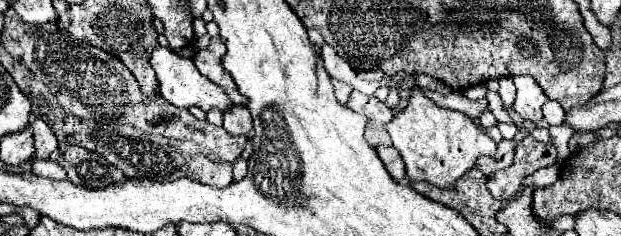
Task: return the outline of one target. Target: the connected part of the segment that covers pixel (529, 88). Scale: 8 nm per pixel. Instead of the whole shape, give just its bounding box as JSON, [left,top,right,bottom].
[513,76,547,122]

